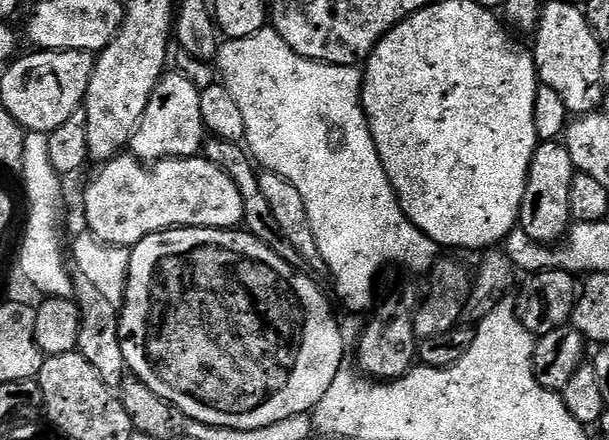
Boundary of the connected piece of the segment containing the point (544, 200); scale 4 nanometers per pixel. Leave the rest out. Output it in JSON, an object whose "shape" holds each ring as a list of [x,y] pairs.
{"shape":[[[538,142],[535,153],[531,157],[527,185],[523,193],[523,205],[519,226],[536,243],[557,245],[564,240],[570,226],[571,213],[571,181],[575,168],[571,161],[571,153],[565,148],[564,142]]]}

